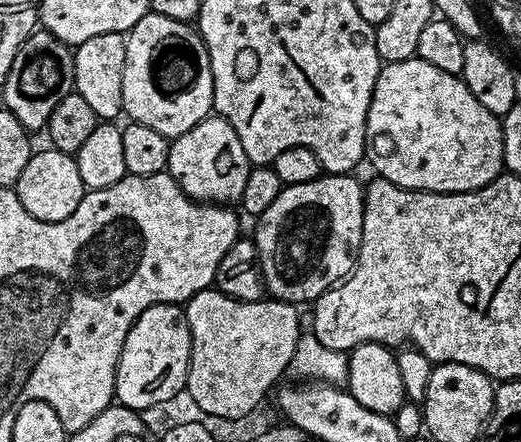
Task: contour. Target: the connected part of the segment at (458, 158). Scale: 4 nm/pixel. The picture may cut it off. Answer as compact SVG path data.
M416 58L385 64L381 69L379 78L375 82L375 90L371 98L371 106L365 123L365 147L367 149L368 163L373 163L373 168L378 177L390 180L392 184L398 184L400 188L414 188L417 192L474 192L483 186L487 186L497 176L502 175L505 168L505 155L503 154L503 130L502 121L491 110L486 110L483 105L475 99L475 94L467 90L465 81L460 76L447 74L447 70L438 70L431 66L431 62L423 62Z

